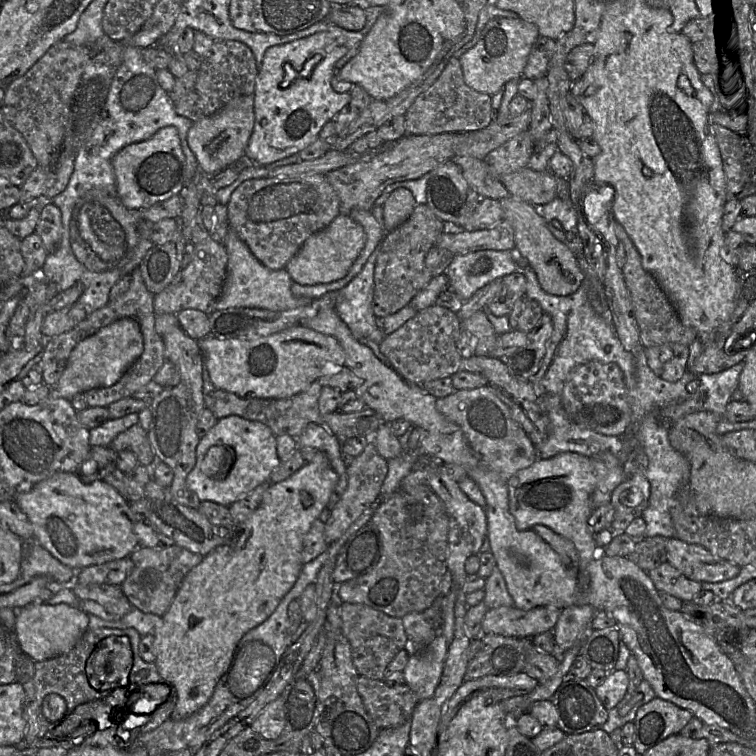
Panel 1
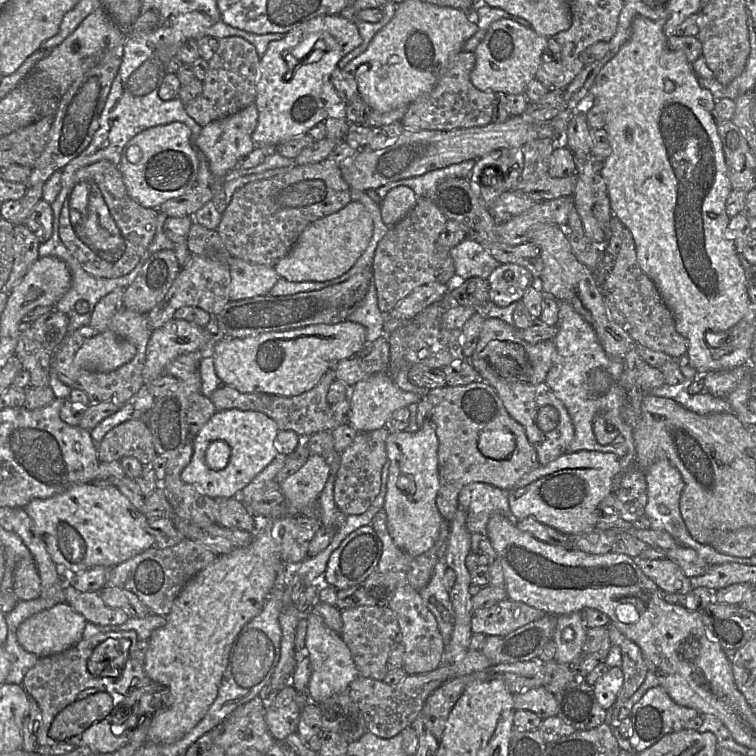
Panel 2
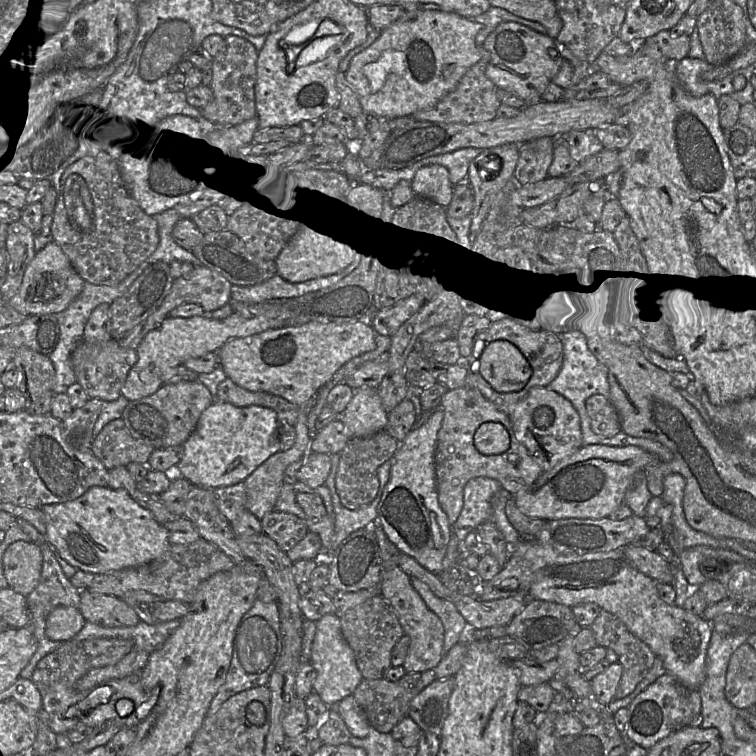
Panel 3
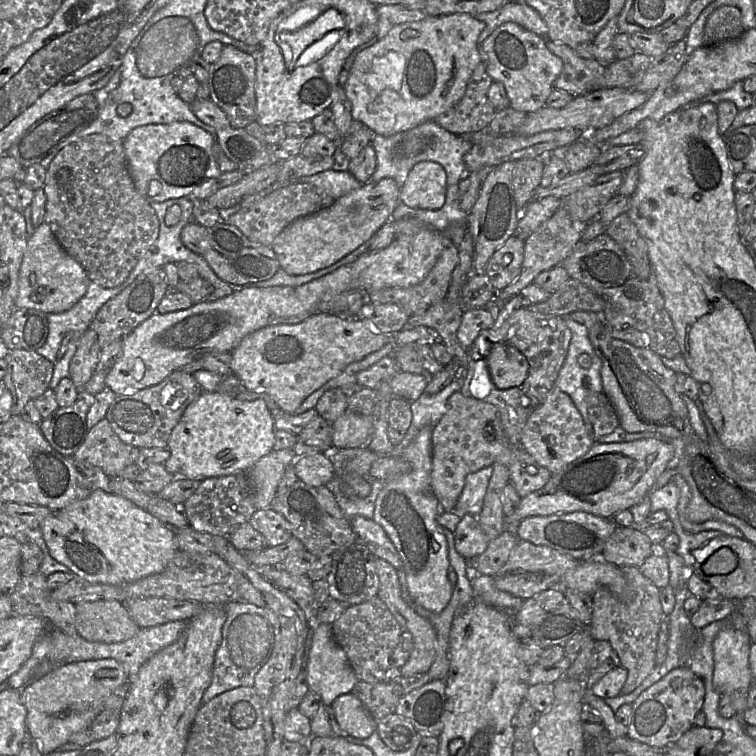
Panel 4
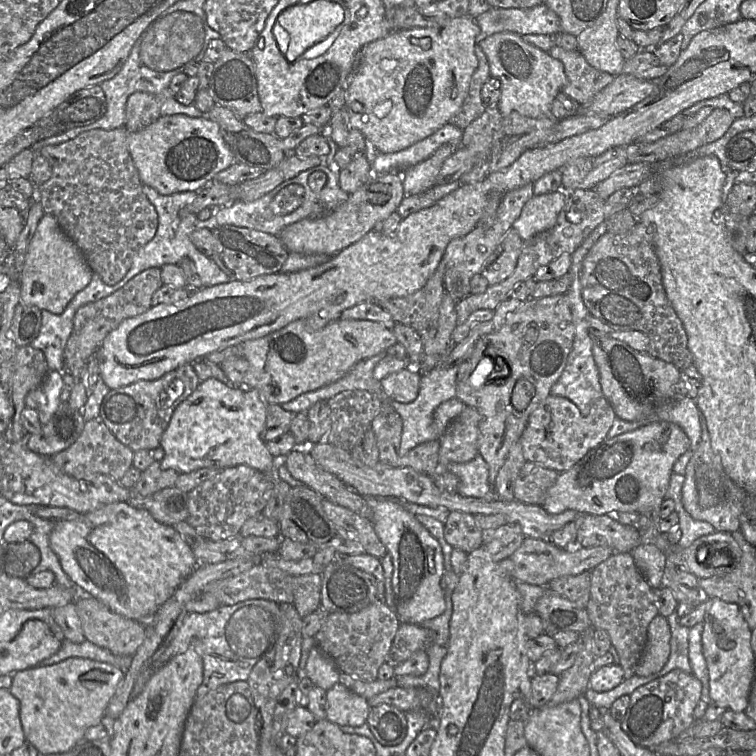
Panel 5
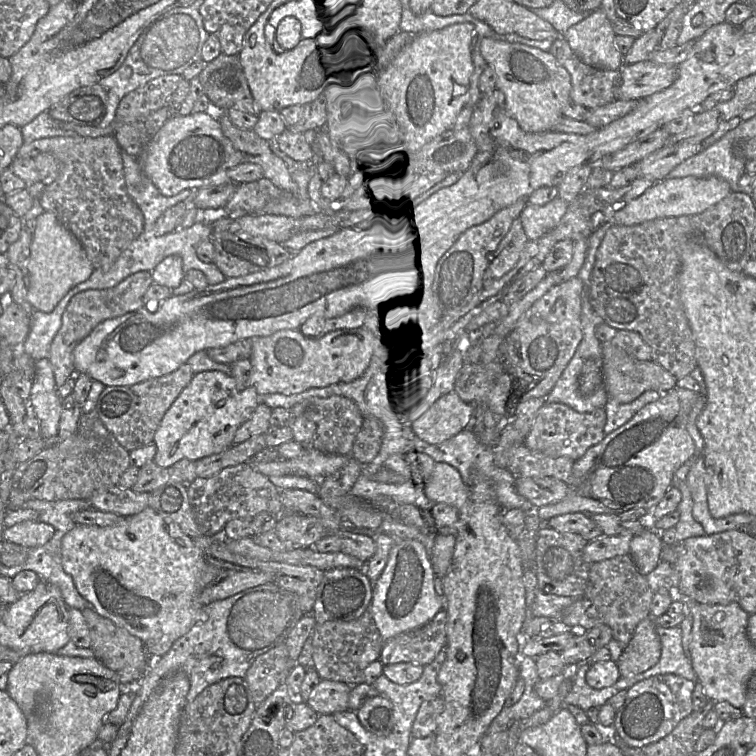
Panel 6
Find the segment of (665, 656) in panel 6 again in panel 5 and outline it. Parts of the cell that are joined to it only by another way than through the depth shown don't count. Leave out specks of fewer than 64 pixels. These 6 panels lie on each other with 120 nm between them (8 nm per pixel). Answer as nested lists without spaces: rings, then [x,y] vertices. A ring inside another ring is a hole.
[[[676,610],[666,618],[671,631],[670,655],[668,661],[659,672],[649,675],[649,680],[642,682],[640,684],[641,686],[660,678],[675,669],[682,670],[688,674],[693,673],[689,662],[690,628],[679,624],[679,616]]]

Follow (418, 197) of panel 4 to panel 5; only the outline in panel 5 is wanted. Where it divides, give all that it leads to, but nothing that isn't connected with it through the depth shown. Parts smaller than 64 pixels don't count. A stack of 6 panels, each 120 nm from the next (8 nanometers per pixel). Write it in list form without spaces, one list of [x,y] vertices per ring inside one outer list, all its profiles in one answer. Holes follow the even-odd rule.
[[[442,145],[430,158],[406,169],[402,173],[405,195],[422,194],[436,186],[443,162],[453,153],[452,145]]]

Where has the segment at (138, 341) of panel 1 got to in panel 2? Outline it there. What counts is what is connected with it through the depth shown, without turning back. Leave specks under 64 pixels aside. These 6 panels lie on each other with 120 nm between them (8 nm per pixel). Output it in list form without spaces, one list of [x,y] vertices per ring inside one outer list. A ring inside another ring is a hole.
[[[107,331],[85,340],[75,355],[75,363],[82,369],[106,373],[128,363],[135,354],[132,343]]]

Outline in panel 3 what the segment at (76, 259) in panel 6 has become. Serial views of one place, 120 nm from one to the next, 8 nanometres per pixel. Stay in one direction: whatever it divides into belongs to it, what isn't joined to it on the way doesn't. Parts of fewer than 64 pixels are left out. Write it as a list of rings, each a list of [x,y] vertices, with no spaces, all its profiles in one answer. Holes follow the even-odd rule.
[[[51,240],[28,263],[17,293],[9,305],[24,315],[56,314],[63,311],[83,290],[85,281],[72,266],[58,243]]]

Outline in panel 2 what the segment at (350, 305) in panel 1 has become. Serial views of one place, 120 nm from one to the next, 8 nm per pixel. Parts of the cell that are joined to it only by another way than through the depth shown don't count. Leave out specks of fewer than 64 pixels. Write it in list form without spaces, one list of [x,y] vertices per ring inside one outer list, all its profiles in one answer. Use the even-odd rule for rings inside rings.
[[[372,275],[362,304],[348,317],[348,320],[363,325],[366,328],[366,342],[371,343],[384,334],[385,315],[378,308],[377,292]]]

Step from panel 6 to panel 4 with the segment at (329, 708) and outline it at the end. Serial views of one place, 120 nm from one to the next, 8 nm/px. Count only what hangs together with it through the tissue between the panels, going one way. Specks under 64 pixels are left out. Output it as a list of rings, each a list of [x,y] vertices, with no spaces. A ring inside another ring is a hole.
[[[352,693],[338,696],[331,708],[341,730],[355,738],[368,738],[376,730],[376,721]]]

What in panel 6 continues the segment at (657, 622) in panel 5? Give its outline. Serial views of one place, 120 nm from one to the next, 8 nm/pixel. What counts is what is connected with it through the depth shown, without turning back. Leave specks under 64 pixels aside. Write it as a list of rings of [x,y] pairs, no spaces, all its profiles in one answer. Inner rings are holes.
[[[651,618],[642,620],[623,649],[617,663],[622,677],[633,677],[656,665],[661,656],[661,640]]]

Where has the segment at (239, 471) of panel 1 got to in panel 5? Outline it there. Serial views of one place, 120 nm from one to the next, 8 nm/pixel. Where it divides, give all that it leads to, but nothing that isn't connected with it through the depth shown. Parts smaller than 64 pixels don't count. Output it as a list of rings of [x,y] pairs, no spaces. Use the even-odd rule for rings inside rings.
[[[216,378],[201,381],[198,387],[174,410],[160,445],[165,451],[160,461],[162,470],[174,469],[179,474],[200,468],[224,469],[237,465],[247,465],[264,473],[275,468],[275,457],[269,452],[261,438],[267,417],[267,404],[257,389],[227,385]]]

